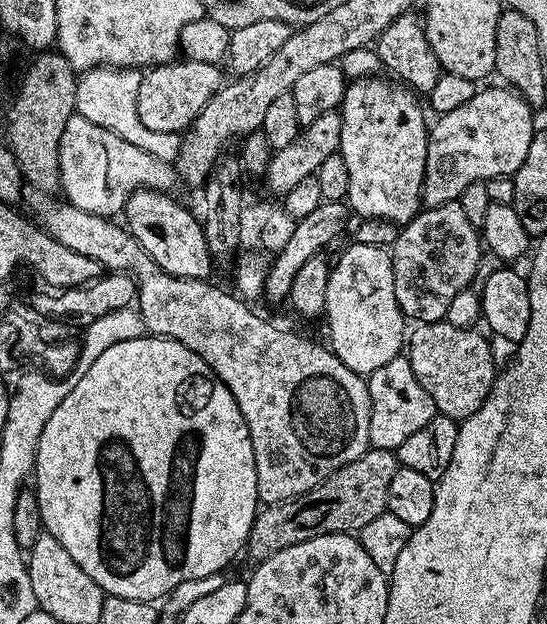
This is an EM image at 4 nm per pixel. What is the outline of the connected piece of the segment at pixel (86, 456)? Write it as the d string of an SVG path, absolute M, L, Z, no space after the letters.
M157 337L120 341L96 357L88 373L80 377L76 389L72 389L72 393L68 393L68 397L56 405L56 413L48 417L48 425L44 425L44 433L40 433L32 479L38 482L36 494L45 534L56 537L56 541L68 549L72 561L76 561L76 565L80 565L80 569L84 569L84 573L88 573L88 577L92 577L92 581L96 581L96 585L100 585L106 595L129 599L158 601L176 589L180 581L192 581L196 577L225 572L225 567L238 554L243 554L252 521L260 510L252 441L248 425L232 393L214 376L213 369L203 359L196 357L196 353L192 353L192 349L171 339Z

